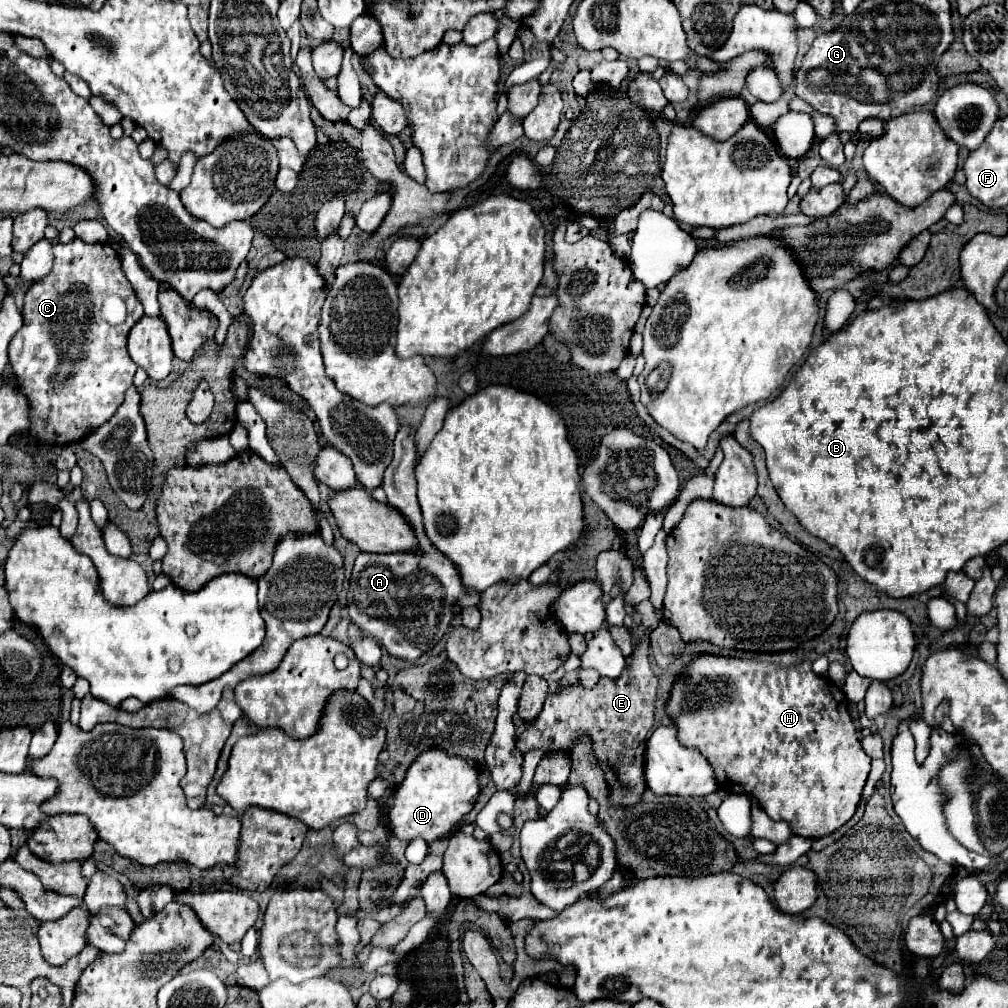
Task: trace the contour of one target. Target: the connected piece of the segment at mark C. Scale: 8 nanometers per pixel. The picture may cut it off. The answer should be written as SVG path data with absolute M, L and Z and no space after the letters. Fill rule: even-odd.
M75 238L69 244L55 244L53 252L55 262L49 276L33 282L25 294L25 304L21 310L23 328L19 328L9 344L9 362L19 392L31 404L31 438L43 446L67 446L83 440L101 424L105 424L123 404L127 388L133 386L137 364L133 364L127 352L127 334L135 320L143 316L143 306L121 270L119 254L109 244L87 244ZM111 294L121 296L127 304L127 318L117 326L107 324L99 312L103 296Z

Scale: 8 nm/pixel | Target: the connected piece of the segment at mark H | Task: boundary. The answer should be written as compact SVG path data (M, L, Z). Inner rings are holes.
M699 656L691 666L687 666L687 674L681 676L673 690L671 698L667 704L667 714L673 718L677 730L679 730L679 740L685 746L701 750L701 754L707 756L709 764L713 766L717 774L717 782L721 788L727 788L733 794L751 794L759 800L761 808L769 814L771 820L783 820L791 826L791 832L803 838L821 838L831 832L835 832L839 826L843 826L847 820L853 818L857 804L861 800L861 790L865 786L865 780L871 770L871 758L863 752L855 726L851 722L851 716L847 712L847 698L845 694L827 678L817 676L811 670L811 662L803 662L791 668L779 668L775 664L767 662L757 662L757 660L737 660L737 658L721 658L721 656Z

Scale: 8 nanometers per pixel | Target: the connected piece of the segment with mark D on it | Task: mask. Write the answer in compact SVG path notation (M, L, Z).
M443 750L423 752L407 770L403 784L393 794L393 806L389 810L391 830L399 840L413 840L421 836L425 842L447 838L451 830L461 824L479 796L479 770L461 756L449 756Z

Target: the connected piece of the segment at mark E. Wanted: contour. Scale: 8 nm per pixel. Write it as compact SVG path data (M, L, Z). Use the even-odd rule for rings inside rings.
M645 636L633 650L629 664L621 678L609 680L601 678L591 690L581 684L567 686L561 694L549 692L541 714L535 724L525 728L517 740L517 748L525 754L533 748L549 752L569 752L575 744L577 730L585 730L593 738L593 754L605 772L605 780L611 792L613 804L631 806L643 798L643 760L645 760L645 740L653 728L653 712L657 700L657 678L649 666L647 658L649 636Z

